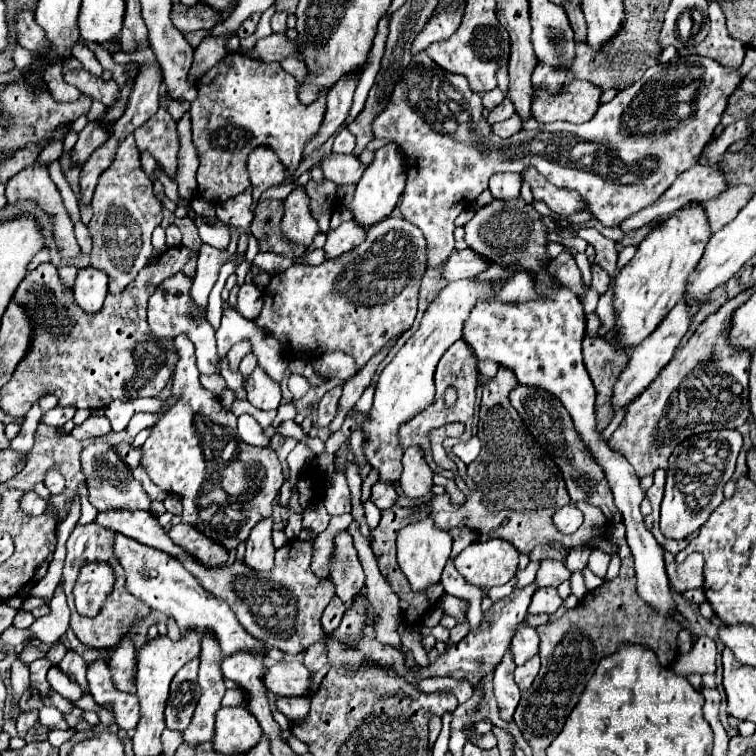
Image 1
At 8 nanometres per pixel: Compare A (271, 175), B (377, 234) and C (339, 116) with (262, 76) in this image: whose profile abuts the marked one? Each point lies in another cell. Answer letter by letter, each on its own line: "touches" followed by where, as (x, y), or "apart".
A: touches (273, 150)
B: apart
C: touches (320, 126)

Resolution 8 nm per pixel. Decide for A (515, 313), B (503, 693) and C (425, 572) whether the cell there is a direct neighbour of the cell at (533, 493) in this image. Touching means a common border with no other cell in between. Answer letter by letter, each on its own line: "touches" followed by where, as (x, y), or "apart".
A: touches (509, 370)
B: apart
C: touches (434, 523)

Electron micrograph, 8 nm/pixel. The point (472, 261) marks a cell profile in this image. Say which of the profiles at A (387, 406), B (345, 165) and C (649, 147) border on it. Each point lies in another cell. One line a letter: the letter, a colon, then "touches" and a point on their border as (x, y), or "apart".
A: touches (461, 278)
B: apart
C: touches (447, 259)

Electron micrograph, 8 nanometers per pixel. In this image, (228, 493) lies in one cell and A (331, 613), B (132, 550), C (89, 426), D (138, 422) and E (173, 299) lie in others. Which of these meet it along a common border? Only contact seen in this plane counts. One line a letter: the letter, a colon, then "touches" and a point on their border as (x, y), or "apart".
A: apart
B: apart
C: touches (108, 420)
D: touches (144, 412)
E: touches (193, 350)

